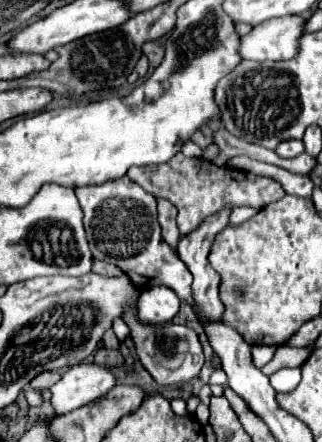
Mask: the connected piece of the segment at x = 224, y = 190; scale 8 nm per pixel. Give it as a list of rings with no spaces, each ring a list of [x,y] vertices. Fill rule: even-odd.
[[[176,154],[172,160],[164,164],[132,166],[128,170],[128,176],[152,196],[166,198],[178,208],[178,228],[182,234],[192,232],[204,218],[208,218],[210,214],[216,214],[224,206],[248,206],[250,204],[252,208],[262,210],[270,202],[276,202],[282,196],[286,196],[280,182],[268,176],[240,172],[234,168],[230,170],[216,168],[212,162],[204,158],[186,158],[184,154]]]

